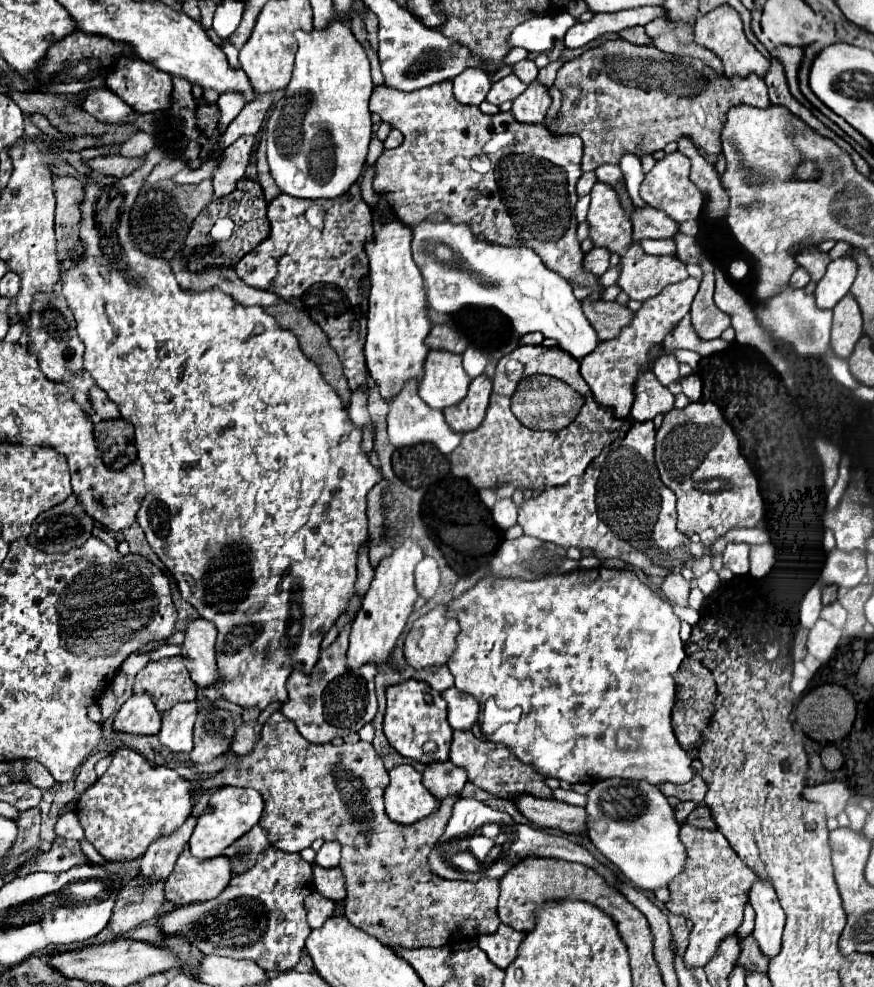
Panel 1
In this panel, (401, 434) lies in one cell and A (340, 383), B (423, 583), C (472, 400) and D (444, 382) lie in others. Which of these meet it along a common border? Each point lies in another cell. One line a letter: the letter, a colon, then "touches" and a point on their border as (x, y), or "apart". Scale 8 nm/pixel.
A: apart
B: apart
C: touches (449, 425)
D: touches (425, 401)

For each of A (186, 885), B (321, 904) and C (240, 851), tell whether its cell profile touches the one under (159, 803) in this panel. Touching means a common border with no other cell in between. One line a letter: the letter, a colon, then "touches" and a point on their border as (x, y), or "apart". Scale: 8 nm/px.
A: apart
B: apart
C: apart

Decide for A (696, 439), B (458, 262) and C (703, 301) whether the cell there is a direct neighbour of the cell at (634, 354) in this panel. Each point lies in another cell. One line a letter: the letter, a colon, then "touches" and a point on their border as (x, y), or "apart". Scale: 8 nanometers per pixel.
A: apart
B: touches (591, 352)
C: touches (693, 298)

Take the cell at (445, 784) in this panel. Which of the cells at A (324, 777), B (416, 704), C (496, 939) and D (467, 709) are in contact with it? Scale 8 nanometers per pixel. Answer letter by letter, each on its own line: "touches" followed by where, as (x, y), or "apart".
A: touches (449, 796)
B: touches (437, 762)
C: apart
D: apart

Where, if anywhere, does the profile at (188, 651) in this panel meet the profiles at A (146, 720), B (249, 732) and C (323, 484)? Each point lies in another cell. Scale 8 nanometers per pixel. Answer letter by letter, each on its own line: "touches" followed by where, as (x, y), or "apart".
A: apart
B: apart
C: touches (215, 643)

